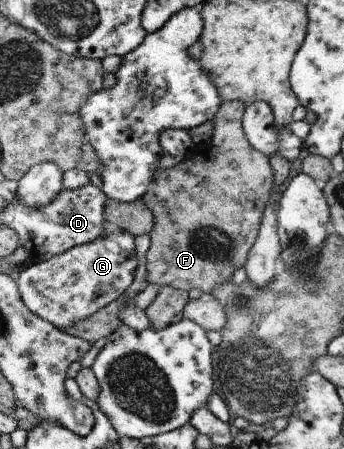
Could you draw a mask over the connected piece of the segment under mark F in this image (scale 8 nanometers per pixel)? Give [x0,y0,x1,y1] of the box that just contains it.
[142,101,274,297]

